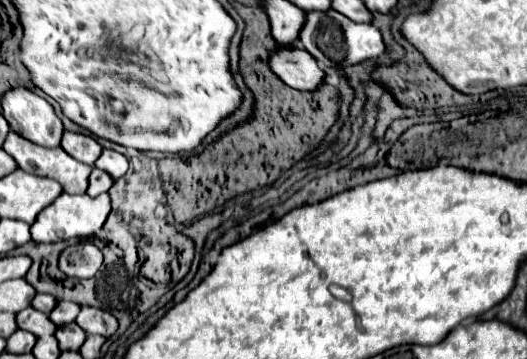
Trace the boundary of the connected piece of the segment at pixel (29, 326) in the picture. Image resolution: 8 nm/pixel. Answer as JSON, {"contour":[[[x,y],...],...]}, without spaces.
{"contour":[[[23,309],[21,313],[17,313],[17,325],[19,329],[25,329],[29,333],[33,333],[35,337],[47,335],[47,333],[55,333],[55,323],[49,319],[47,313],[39,313],[37,309]]]}

